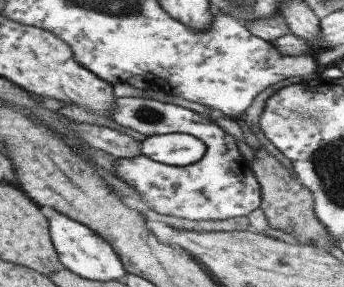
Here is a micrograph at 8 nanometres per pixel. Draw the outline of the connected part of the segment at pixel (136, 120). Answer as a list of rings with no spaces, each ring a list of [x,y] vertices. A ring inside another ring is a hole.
[[[117,97],[115,103],[116,108],[111,117],[119,125],[139,131],[147,137],[188,133],[206,145],[206,152],[198,162],[183,167],[165,165],[143,154],[117,159],[116,177],[135,189],[152,211],[191,221],[221,221],[248,216],[262,203],[260,184],[251,170],[251,162],[239,152],[236,139],[213,119],[179,105],[141,97]]]

